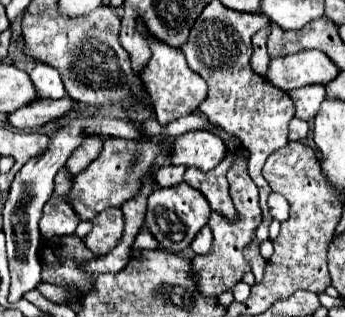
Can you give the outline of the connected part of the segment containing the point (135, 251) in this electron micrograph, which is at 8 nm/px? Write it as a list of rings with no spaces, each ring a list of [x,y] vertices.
[[[141,228],[131,244],[131,258],[139,258],[143,250],[157,250],[159,242],[153,238],[153,234],[147,228]]]

